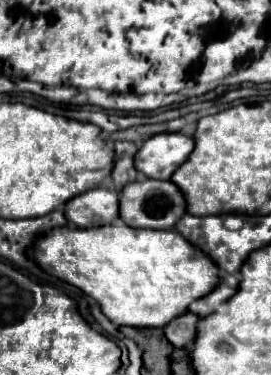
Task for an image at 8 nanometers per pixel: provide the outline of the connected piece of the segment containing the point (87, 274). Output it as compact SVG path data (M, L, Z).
M123 223L93 227L93 231L57 227L49 237L33 243L29 255L45 273L93 297L115 325L165 327L187 313L193 301L207 297L221 285L219 267L177 231L133 229Z

